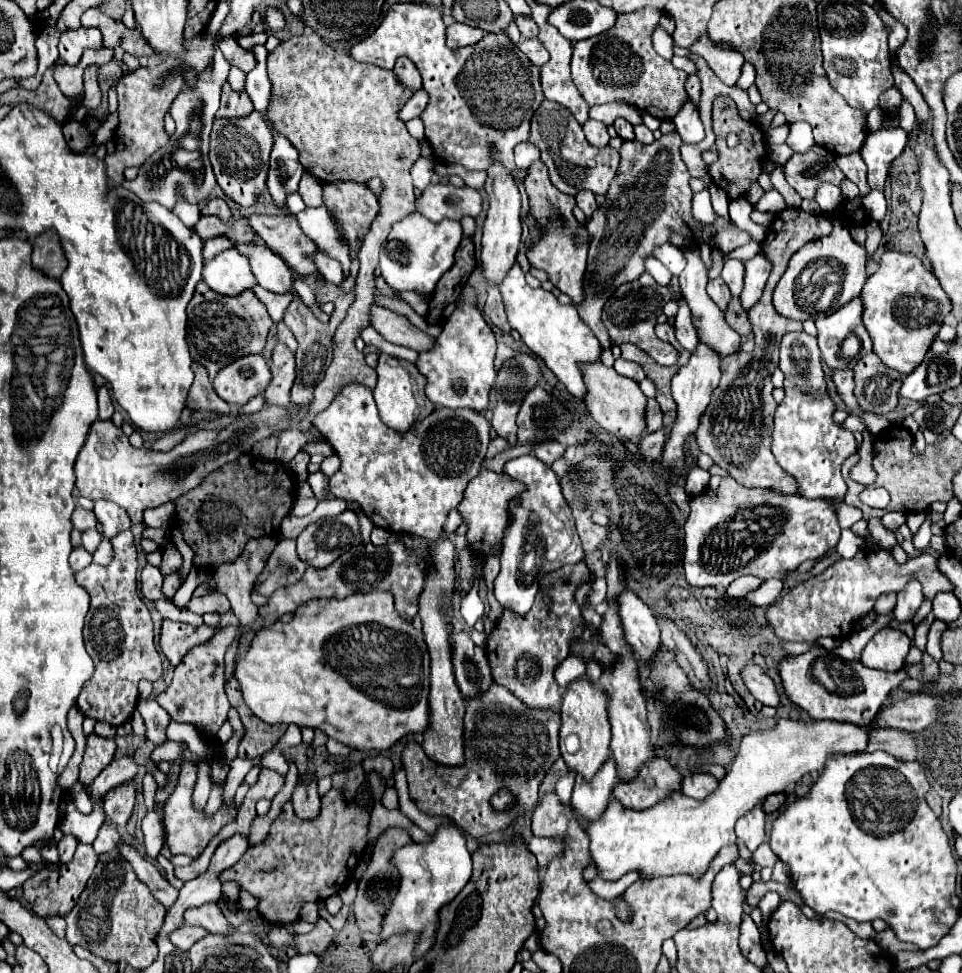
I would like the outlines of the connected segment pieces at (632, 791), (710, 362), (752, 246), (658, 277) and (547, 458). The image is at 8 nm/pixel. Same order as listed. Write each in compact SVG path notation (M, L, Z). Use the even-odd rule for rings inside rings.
M651 757L651 763L645 763L639 769L639 775L635 779L631 779L629 783L617 783L613 787L613 797L631 809L647 809L647 807L655 805L657 801L661 801L663 797L667 797L669 791L679 791L679 789L681 789L679 771L675 767L671 767L667 759Z
M703 341L697 343L695 351L691 353L691 359L687 365L683 365L675 377L673 377L673 383L671 383L671 393L673 393L673 399L677 403L677 419L673 423L673 429L669 433L669 441L665 443L665 451L663 451L663 467L667 467L675 477L683 471L683 443L685 443L685 437L691 435L697 425L699 425L699 417L703 415L705 407L709 405L709 399L711 399L711 393L717 389L719 385L719 379L721 379L721 369L719 369L719 363L721 363L721 355L711 351L711 347L703 345Z
M749 241L747 245L743 245L743 247L735 249L733 253L729 253L729 257L739 257L741 261L747 261L747 259L751 259L751 257L755 255L755 251L759 251L759 249L761 249L761 243L757 243L757 241Z
M647 257L645 259L645 269L653 275L653 279L659 283L659 285L667 285L671 281L671 273L667 271L665 265L661 265L657 259L653 257Z
M543 441L533 447L533 455L541 459L545 465L551 465L555 459L559 459L565 453L565 445L557 441Z

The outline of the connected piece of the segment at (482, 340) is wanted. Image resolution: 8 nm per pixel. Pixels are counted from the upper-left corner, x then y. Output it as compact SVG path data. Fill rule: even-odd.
M471 287L463 289L461 303L451 313L447 323L443 325L441 335L437 337L435 349L427 353L419 353L417 369L427 377L425 393L427 397L449 409L473 409L473 411L487 411L489 409L489 389L495 381L495 337L487 321L483 319L481 311L475 305L475 291Z

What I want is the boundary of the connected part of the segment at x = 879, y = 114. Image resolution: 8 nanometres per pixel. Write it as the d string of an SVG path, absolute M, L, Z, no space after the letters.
M877 106L868 113L867 128L870 131L877 131L882 127L883 120L884 120L884 112L879 106Z

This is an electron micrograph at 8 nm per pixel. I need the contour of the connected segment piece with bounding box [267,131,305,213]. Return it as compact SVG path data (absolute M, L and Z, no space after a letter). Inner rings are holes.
M273 131L273 135L275 135L275 145L269 161L267 189L271 193L273 205L287 213L287 195L297 191L305 167L299 163L299 153L295 151L295 147L277 131Z

